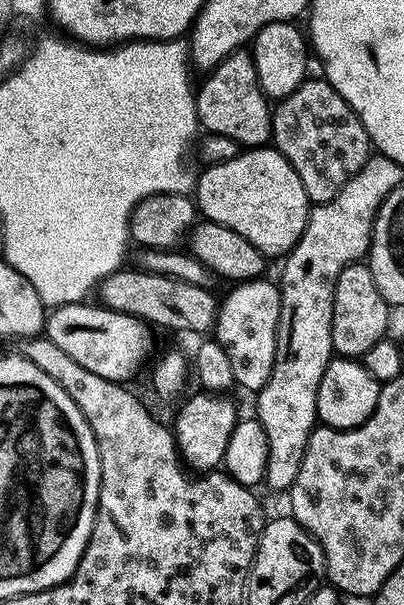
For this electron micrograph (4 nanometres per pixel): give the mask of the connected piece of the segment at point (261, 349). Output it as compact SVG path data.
M253 281L235 286L228 296L223 296L220 316L216 318L215 342L226 349L226 357L230 357L230 365L234 365L237 384L252 393L259 393L266 386L276 368L282 313L281 288L268 282Z

